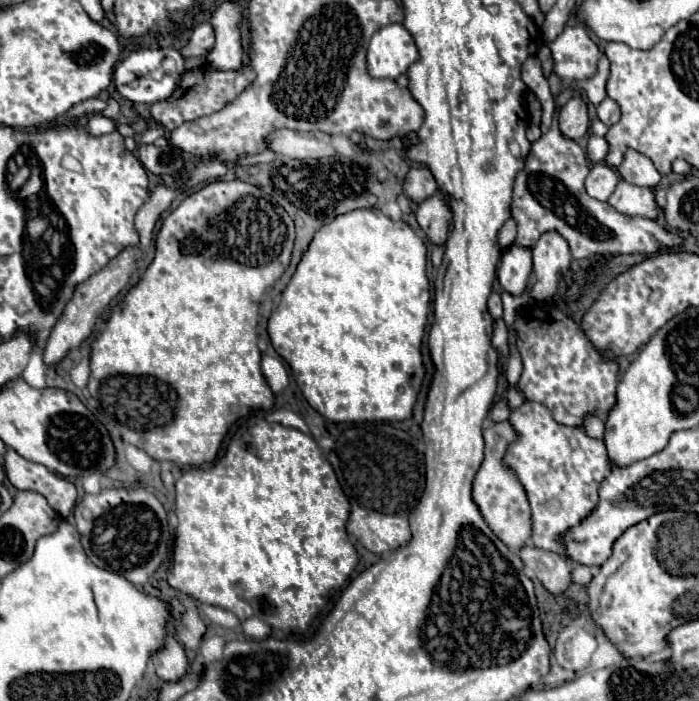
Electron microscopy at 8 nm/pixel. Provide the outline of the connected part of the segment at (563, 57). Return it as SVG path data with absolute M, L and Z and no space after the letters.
M567 27L551 43L547 43L547 47L553 55L553 73L559 75L559 79L585 81L597 73L601 51L591 41L585 27Z

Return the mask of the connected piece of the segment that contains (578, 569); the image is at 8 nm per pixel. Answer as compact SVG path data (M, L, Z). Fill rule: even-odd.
M573 565L571 569L571 577L575 583L583 583L587 585L591 581L591 571L585 567L585 565Z

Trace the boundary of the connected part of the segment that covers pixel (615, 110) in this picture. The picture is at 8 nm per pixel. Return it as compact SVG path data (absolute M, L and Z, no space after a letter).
M603 99L601 105L597 107L597 117L599 117L607 127L611 127L613 123L619 121L619 105L617 105L615 101L611 101L611 99Z

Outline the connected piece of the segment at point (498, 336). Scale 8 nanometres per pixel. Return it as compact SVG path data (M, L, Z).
M497 319L493 325L493 347L503 353L509 355L509 347L507 347L507 327L503 319Z

